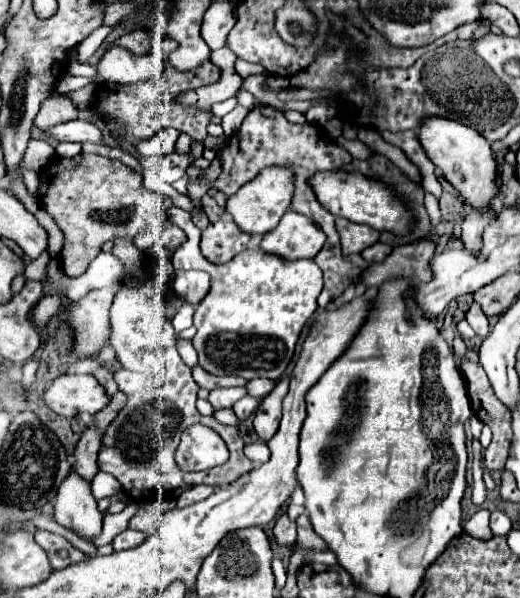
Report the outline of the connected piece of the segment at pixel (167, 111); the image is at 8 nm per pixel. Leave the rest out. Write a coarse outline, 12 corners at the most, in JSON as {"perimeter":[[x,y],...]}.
{"perimeter":[[206,62],[142,84],[98,84],[100,116],[122,122],[130,142],[172,126],[202,142],[212,114],[178,104],[218,82]]}

